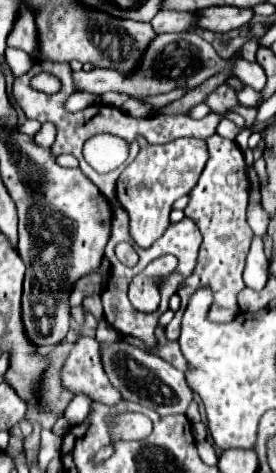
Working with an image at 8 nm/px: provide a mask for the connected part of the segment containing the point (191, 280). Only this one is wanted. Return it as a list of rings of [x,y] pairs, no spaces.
[[[212,135],[206,139],[206,143],[208,143],[210,159],[208,159],[196,187],[190,191],[190,201],[184,209],[186,217],[190,217],[198,225],[204,241],[200,247],[198,265],[196,265],[194,273],[188,279],[184,279],[184,283],[178,289],[182,305],[174,313],[174,319],[170,321],[170,325],[166,327],[166,337],[170,341],[178,341],[180,321],[182,321],[184,309],[186,309],[190,297],[200,287],[208,287],[214,293],[214,303],[212,303],[210,313],[208,313],[210,321],[214,321],[214,323],[229,322],[240,313],[236,295],[244,287],[244,281],[242,281],[244,259],[246,259],[250,243],[252,243],[252,231],[246,223],[250,181],[246,175],[244,155],[234,141],[224,139],[220,135]]]

